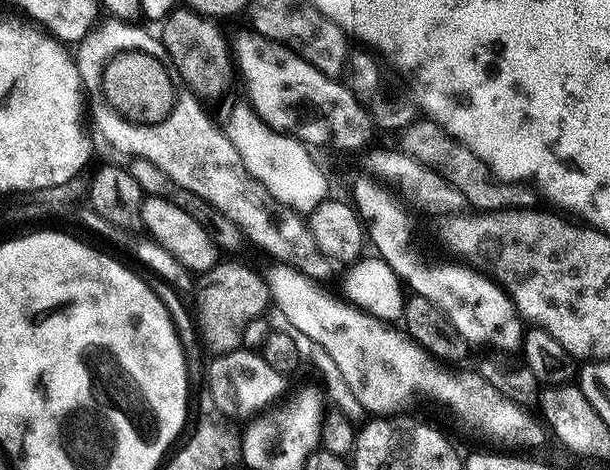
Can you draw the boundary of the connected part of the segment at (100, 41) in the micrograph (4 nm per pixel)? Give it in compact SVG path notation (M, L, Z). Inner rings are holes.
M114 18L108 19L108 24L100 23L92 32L80 41L77 51L74 53L75 64L79 67L79 77L83 80L84 89L95 100L104 100L107 104L123 104L128 100L135 108L151 108L147 120L103 120L99 124L99 132L119 152L124 152L127 158L145 158L157 166L157 170L165 170L177 186L185 186L185 190L193 190L197 198L205 198L209 206L221 210L225 218L233 218L237 226L246 234L252 245L264 248L273 259L279 260L280 265L288 264L301 274L308 276L310 280L327 282L331 276L333 262L317 246L313 238L308 221L300 213L287 208L284 204L273 198L265 186L245 166L241 154L237 154L237 146L227 137L226 131L219 128L211 121L211 116L199 105L200 97L192 92L183 79L177 74L177 70L167 59L167 52L163 49L163 42L158 35L146 32L138 28L138 23L124 22ZM134 52L140 52L143 56L151 59L151 84L103 84L107 80L107 67L114 62L118 56L131 56Z

